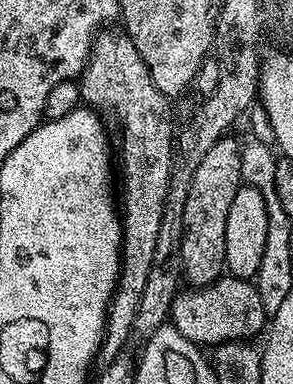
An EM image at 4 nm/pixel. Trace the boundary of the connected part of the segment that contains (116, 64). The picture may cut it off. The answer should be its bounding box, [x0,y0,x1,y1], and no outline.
[78,26,177,366]

